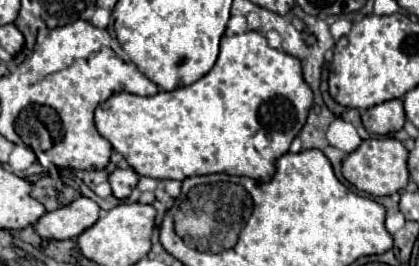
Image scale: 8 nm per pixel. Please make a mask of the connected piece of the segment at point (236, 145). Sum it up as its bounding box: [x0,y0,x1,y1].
[95,31,313,183]

